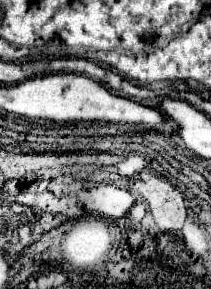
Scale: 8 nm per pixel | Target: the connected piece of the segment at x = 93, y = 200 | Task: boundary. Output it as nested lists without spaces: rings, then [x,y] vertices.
[[[110,184],[92,188],[82,196],[82,206],[86,212],[96,210],[98,214],[104,214],[108,218],[124,218],[134,206],[134,202],[136,200],[128,190],[122,190]]]

